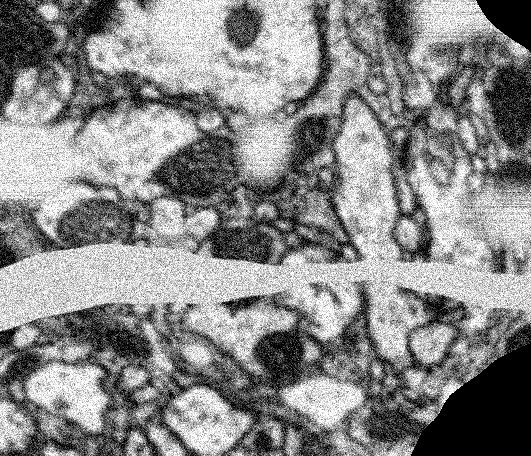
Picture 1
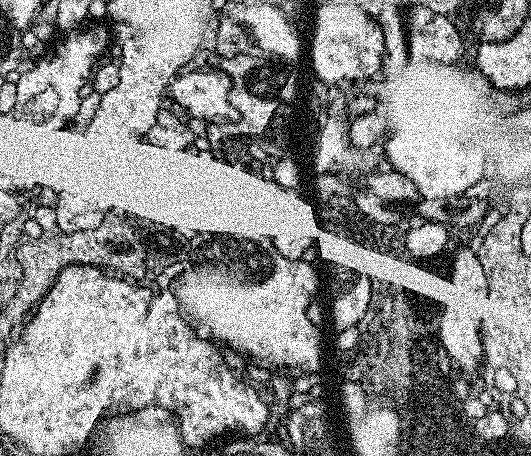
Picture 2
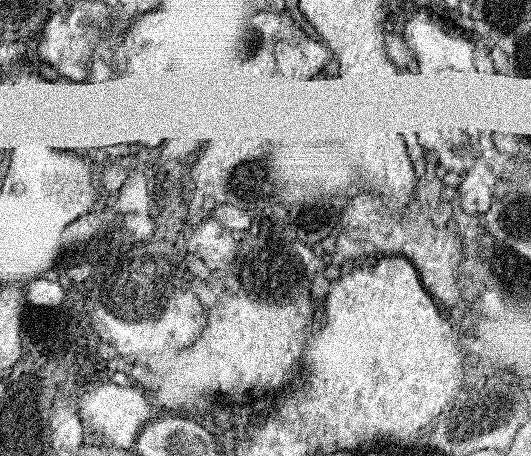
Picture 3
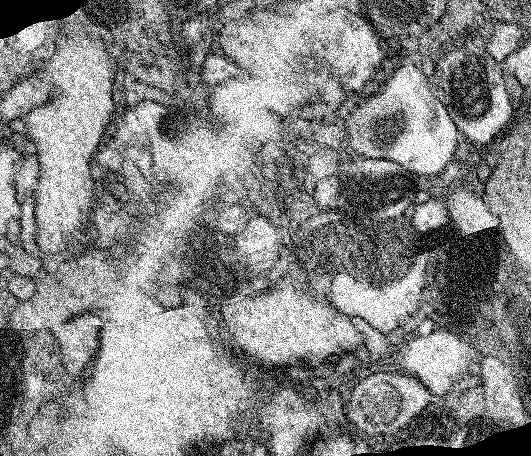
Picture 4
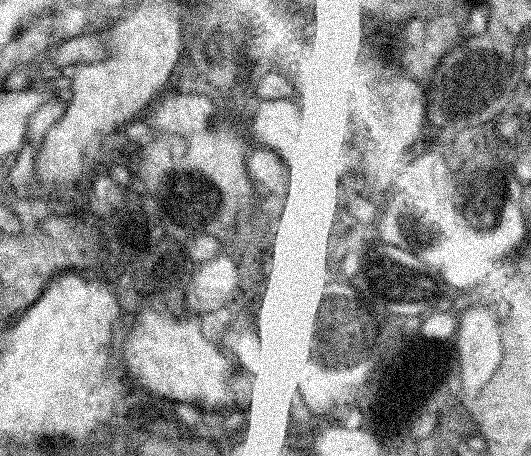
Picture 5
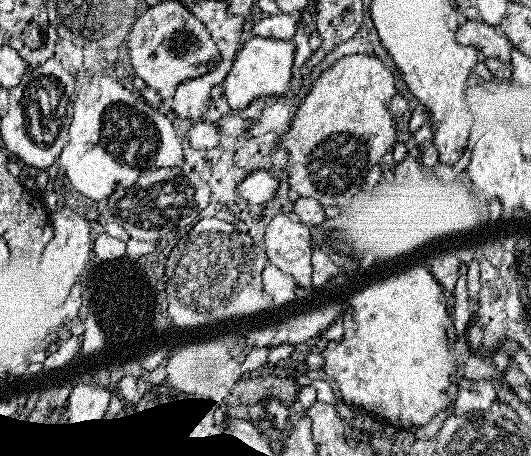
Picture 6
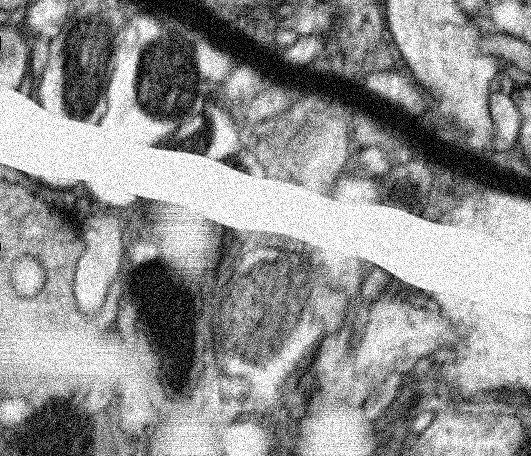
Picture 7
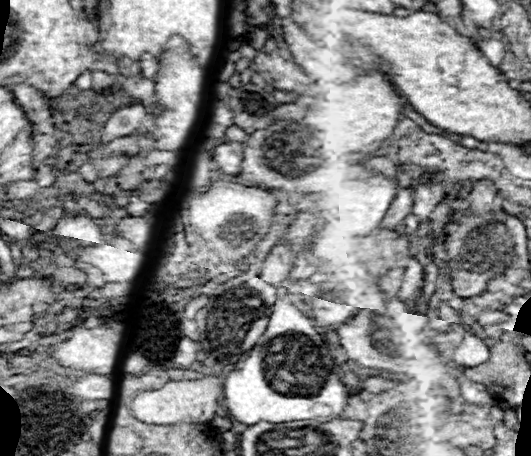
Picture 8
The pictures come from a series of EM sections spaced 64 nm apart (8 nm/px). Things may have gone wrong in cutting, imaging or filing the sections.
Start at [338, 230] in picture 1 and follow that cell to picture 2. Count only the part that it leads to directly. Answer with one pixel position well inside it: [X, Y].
[169, 137]

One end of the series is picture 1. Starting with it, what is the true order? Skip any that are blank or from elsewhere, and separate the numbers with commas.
1, 2, 3, 4, 5, 6, 7, 8

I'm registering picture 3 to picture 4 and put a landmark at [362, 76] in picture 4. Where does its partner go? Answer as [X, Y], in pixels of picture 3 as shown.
[71, 68]

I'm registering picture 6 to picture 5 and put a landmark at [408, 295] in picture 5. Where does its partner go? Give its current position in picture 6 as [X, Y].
[142, 218]

